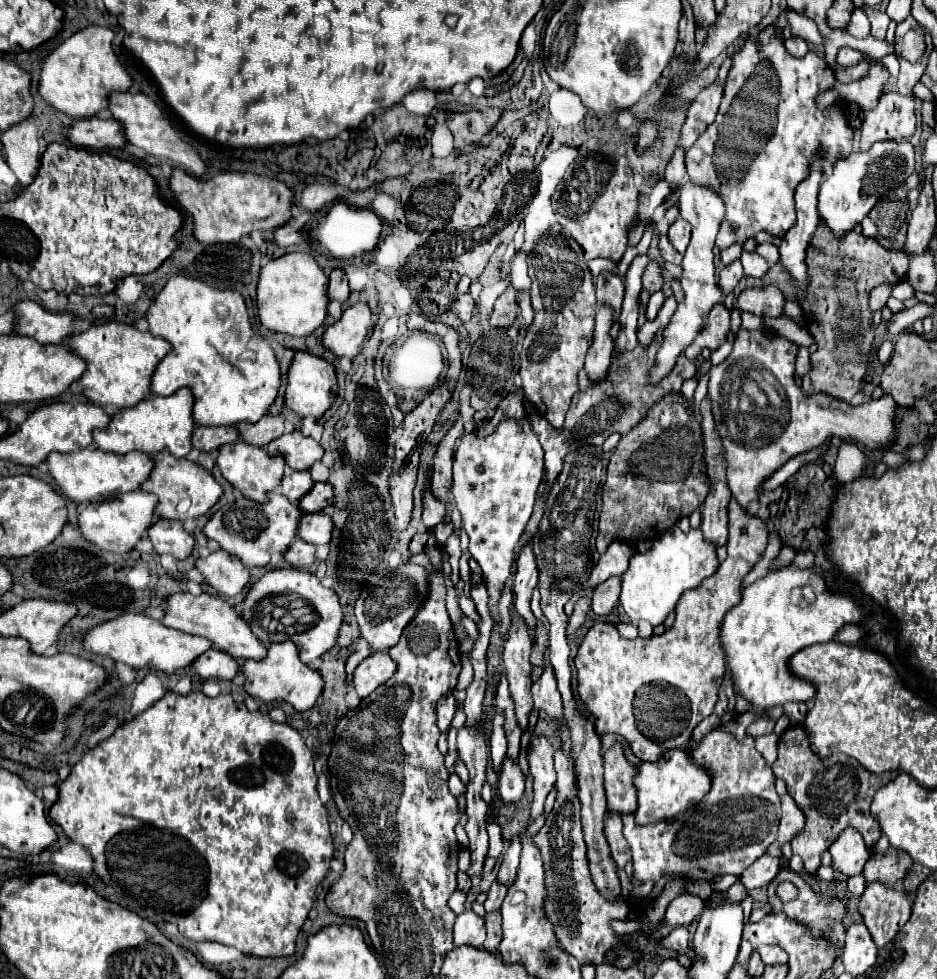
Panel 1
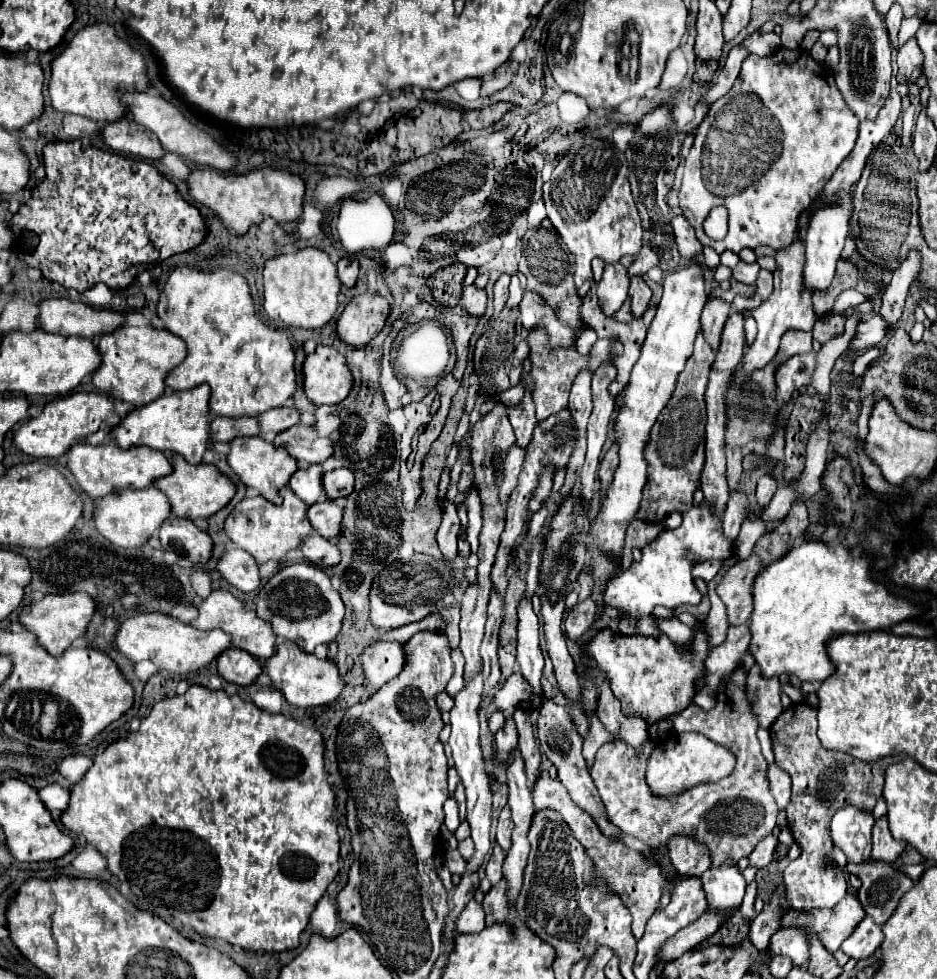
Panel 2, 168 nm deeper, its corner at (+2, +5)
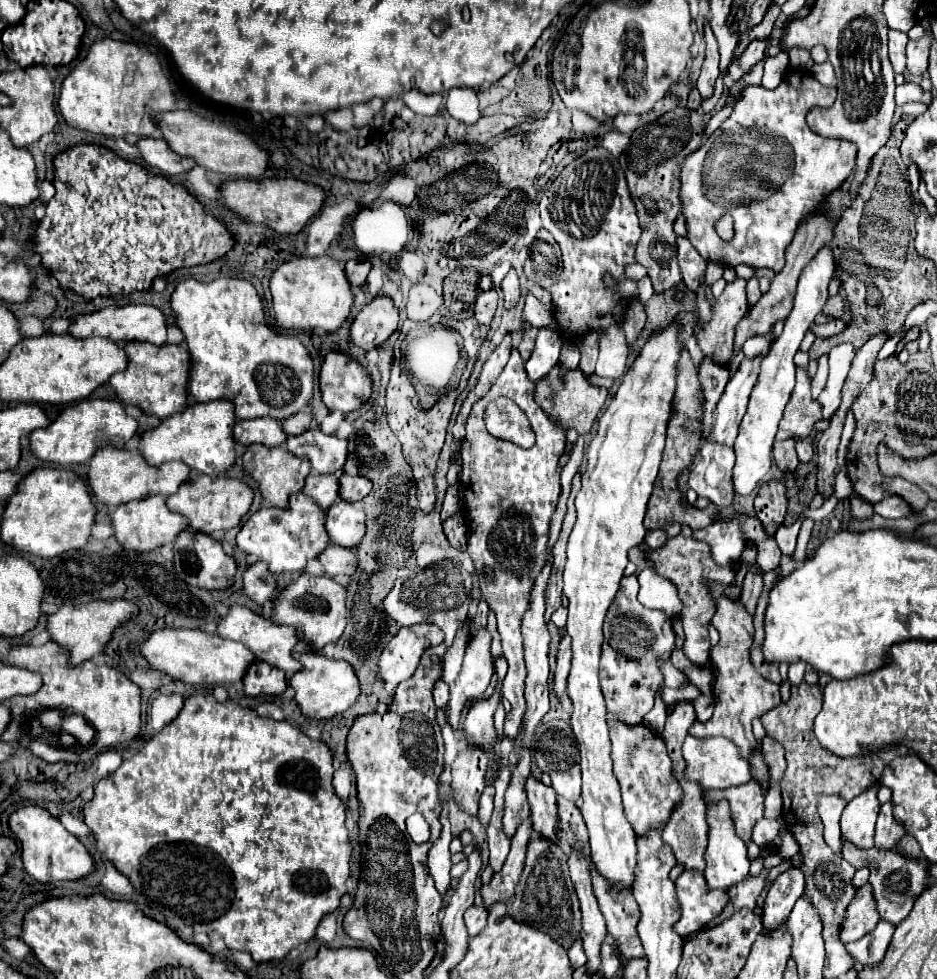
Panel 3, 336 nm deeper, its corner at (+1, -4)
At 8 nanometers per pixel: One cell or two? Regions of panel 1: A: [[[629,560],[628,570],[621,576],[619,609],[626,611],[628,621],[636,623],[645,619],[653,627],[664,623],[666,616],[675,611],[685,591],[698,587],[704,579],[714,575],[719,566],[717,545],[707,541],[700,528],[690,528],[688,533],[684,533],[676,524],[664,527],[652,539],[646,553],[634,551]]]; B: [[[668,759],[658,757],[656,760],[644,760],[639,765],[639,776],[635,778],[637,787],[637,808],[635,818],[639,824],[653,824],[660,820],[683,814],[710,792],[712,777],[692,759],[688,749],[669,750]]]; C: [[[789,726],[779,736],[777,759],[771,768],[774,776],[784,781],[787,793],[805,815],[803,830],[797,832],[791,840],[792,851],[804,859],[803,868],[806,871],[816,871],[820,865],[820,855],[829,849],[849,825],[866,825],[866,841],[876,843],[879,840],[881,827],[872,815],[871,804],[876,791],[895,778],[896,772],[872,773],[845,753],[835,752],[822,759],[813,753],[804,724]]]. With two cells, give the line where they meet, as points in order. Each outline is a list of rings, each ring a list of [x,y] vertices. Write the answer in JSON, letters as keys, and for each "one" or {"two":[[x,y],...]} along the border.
{"A":"one","B":"one","C":"one"}

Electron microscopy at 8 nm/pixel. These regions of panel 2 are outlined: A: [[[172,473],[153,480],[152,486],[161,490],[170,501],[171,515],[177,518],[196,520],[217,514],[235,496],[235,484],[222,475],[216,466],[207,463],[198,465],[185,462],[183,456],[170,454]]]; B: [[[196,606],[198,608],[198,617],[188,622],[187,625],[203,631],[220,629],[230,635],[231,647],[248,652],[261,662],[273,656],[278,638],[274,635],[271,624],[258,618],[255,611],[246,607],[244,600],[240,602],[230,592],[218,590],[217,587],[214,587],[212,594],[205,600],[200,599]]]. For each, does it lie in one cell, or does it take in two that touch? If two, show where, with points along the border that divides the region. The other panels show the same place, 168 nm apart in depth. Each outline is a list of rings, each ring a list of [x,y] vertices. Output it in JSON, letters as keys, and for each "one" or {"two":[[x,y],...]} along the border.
{"A":"one","B":"one"}

